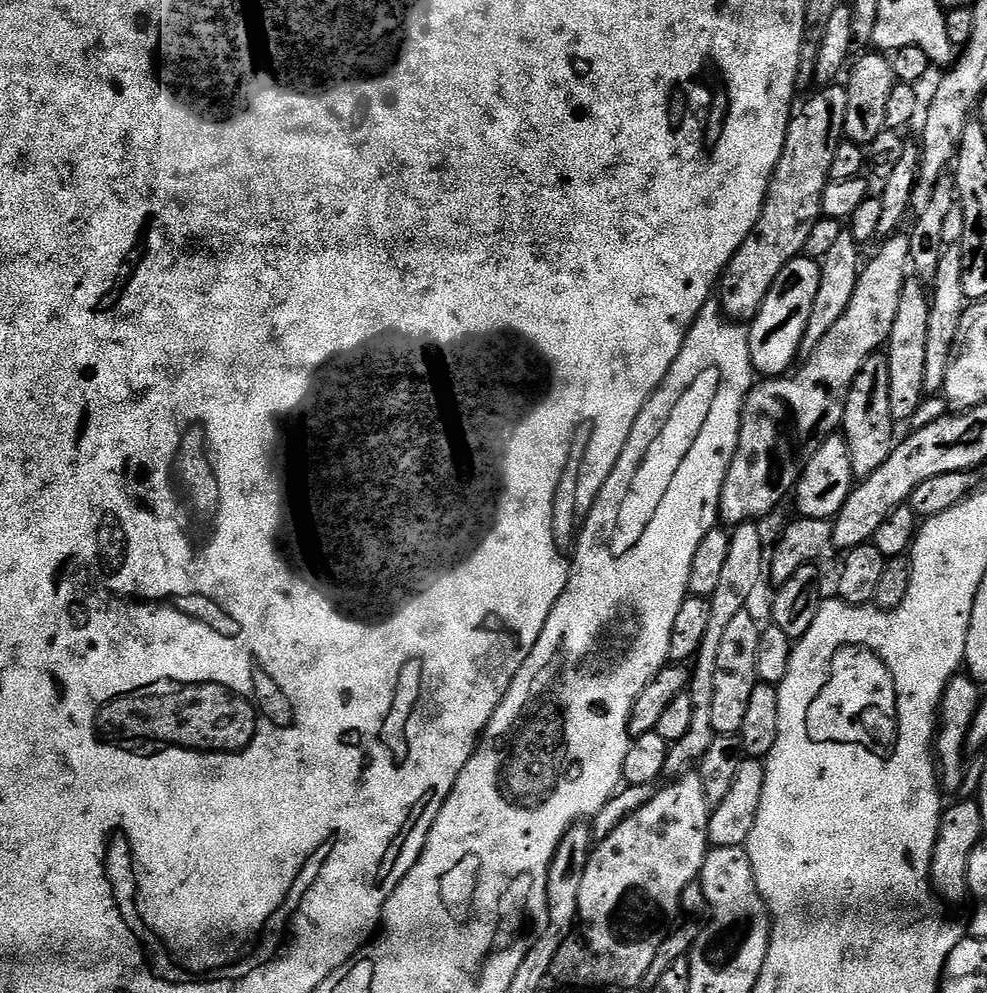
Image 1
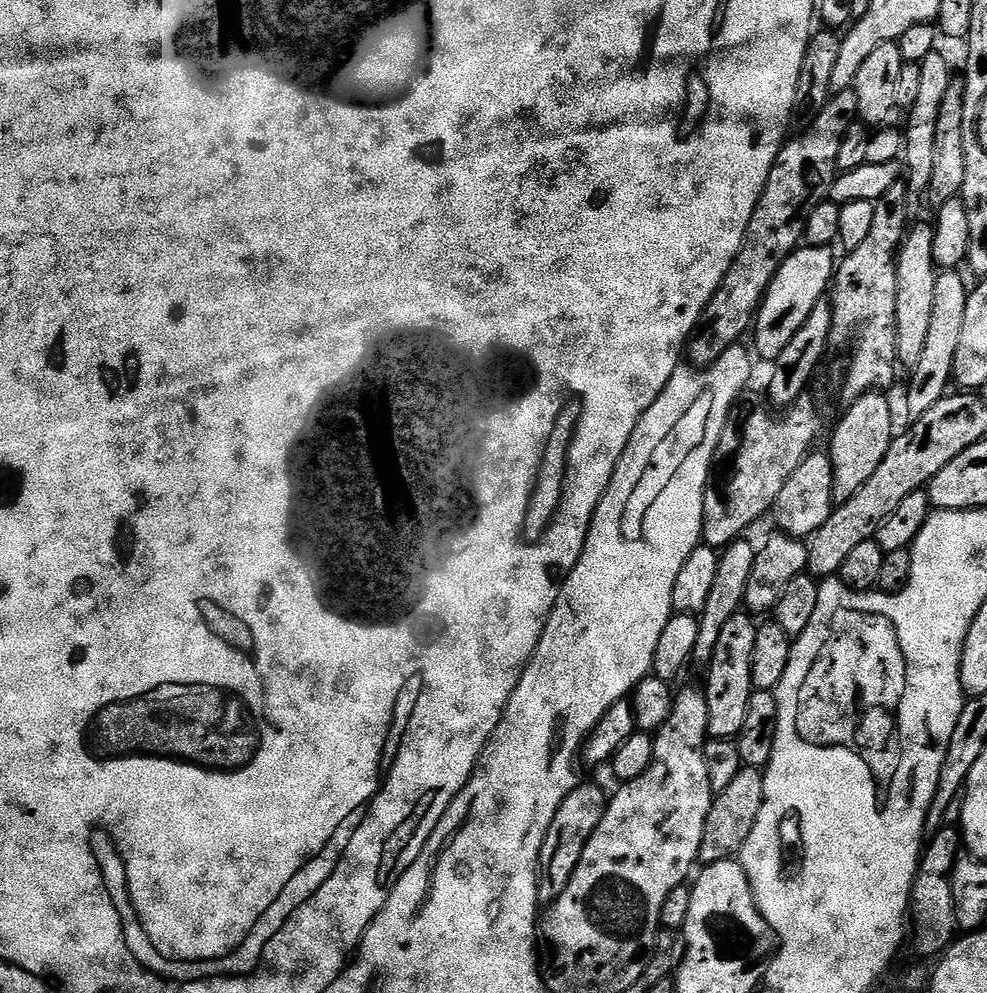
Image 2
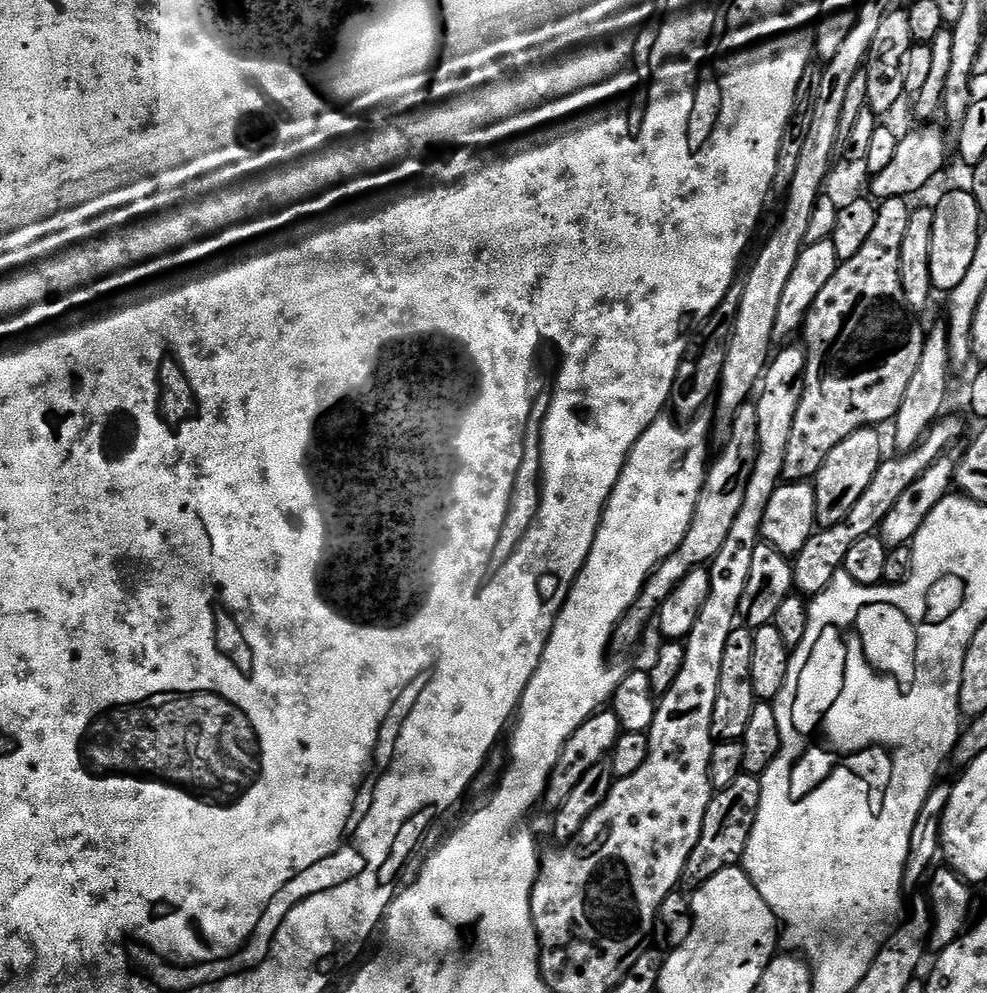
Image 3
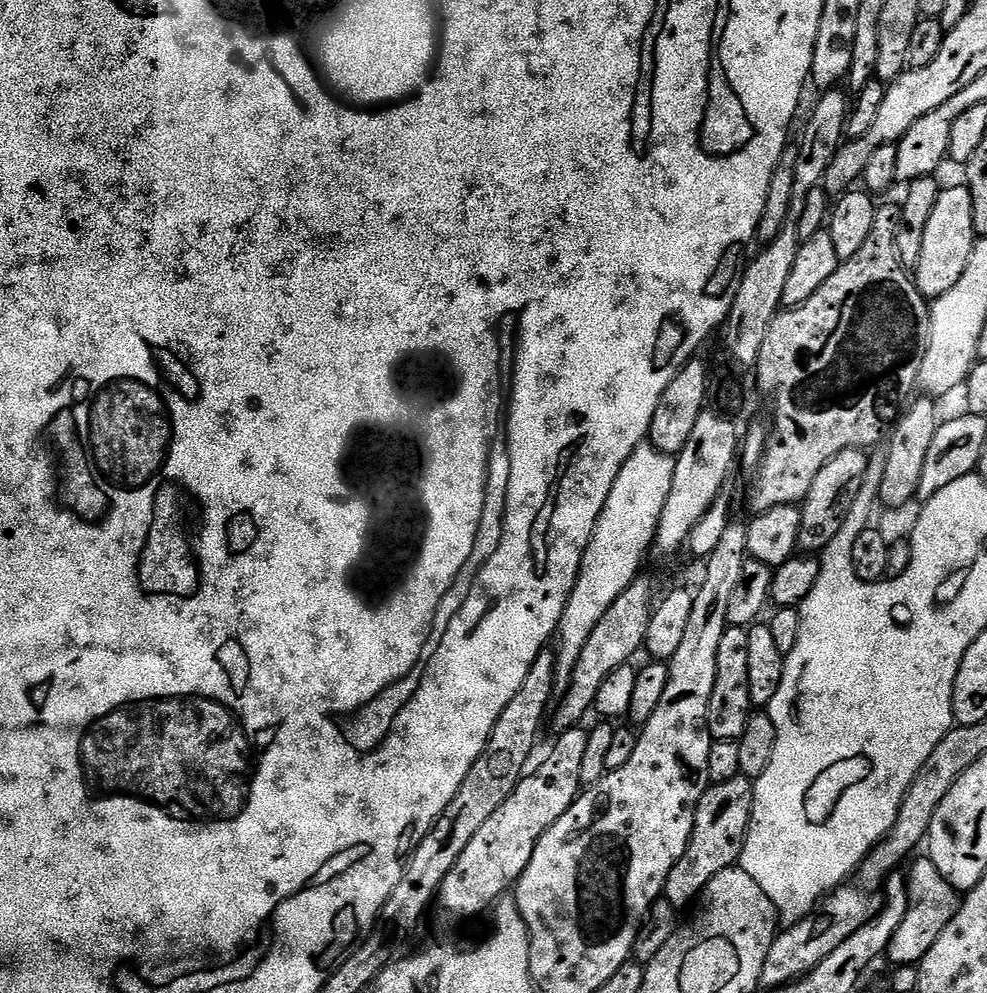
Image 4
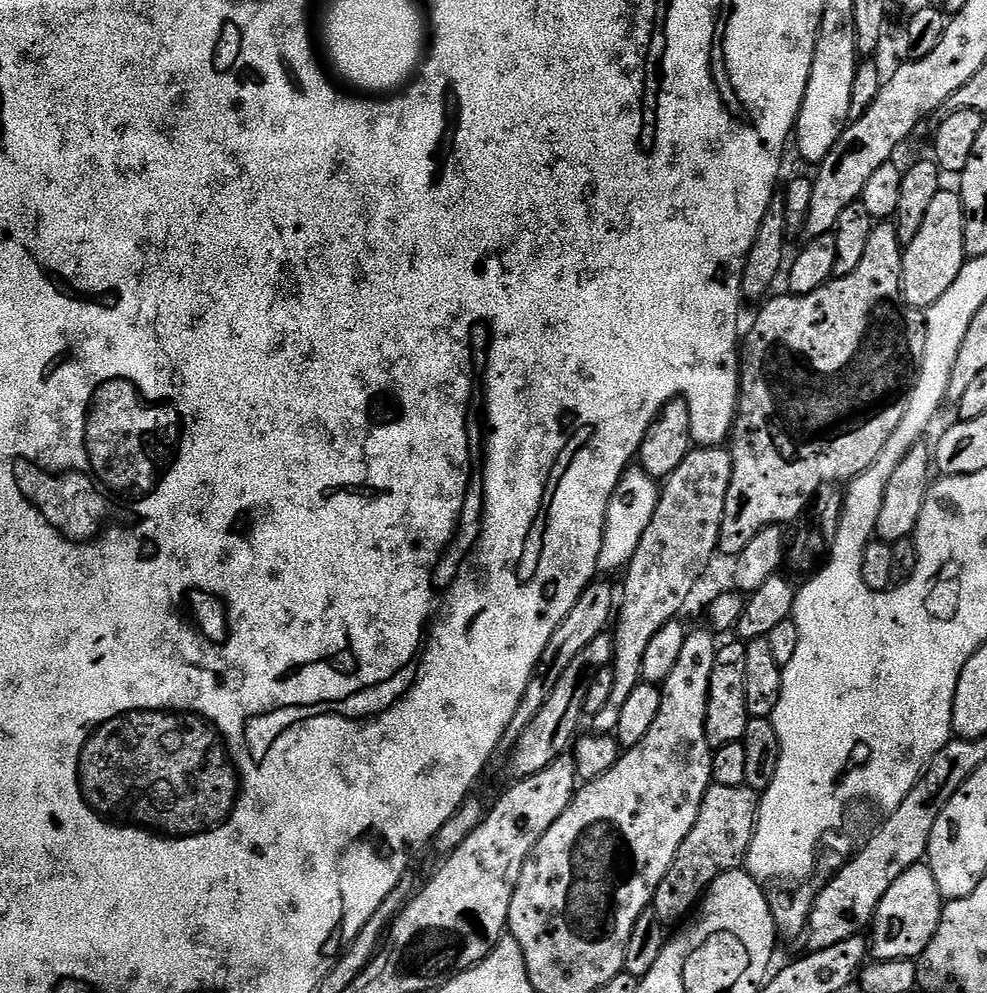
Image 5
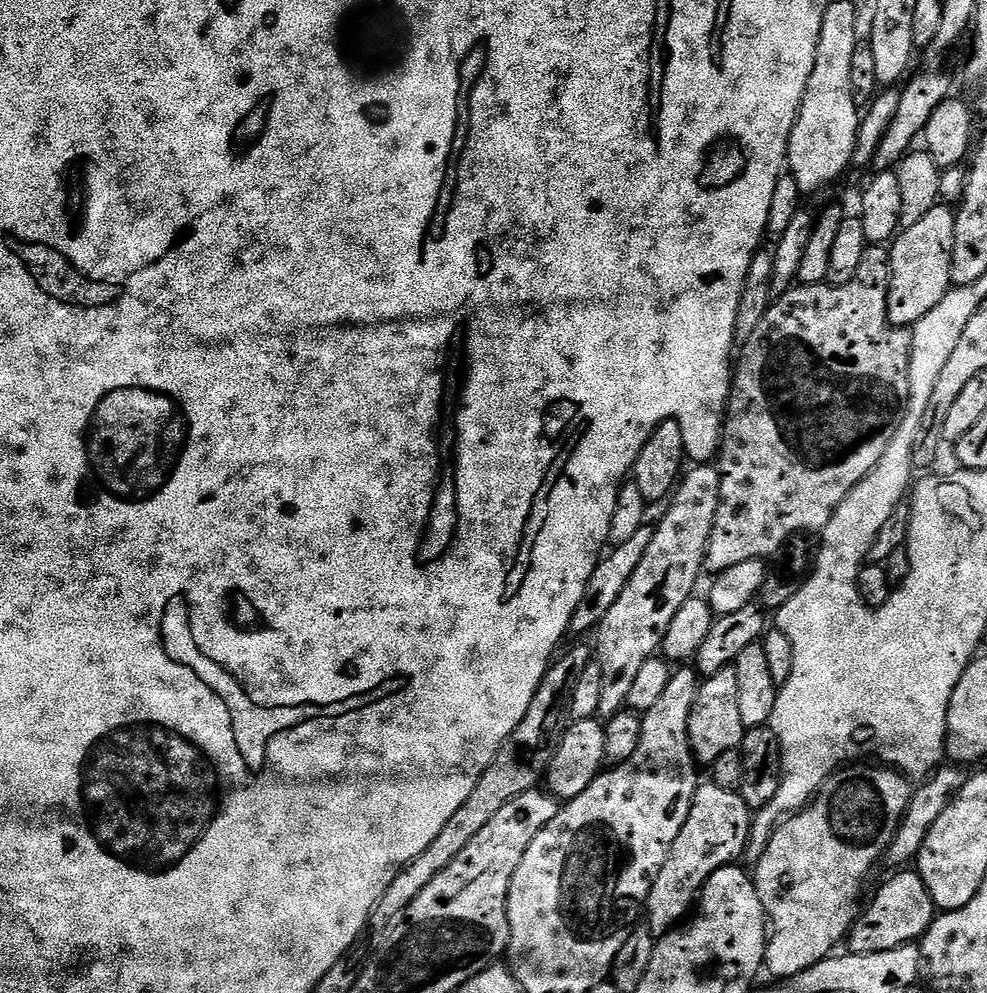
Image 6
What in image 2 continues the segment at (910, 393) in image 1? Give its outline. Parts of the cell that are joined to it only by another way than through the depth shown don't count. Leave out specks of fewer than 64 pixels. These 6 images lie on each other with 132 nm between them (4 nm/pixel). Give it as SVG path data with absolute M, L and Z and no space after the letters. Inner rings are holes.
M913 223L904 234L900 243L900 251L896 254L896 329L898 330L898 346L896 359L905 369L918 366L922 359L922 350L926 347L926 337L930 331L930 317L934 310L934 282L938 269L934 262L935 227L931 223Z

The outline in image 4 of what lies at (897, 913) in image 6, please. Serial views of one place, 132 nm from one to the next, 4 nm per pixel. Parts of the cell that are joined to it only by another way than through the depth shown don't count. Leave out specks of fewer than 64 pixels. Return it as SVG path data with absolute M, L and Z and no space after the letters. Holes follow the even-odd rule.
M927 858L921 860L913 859L912 868L907 869L908 874L908 905L906 906L906 918L902 918L902 926L898 926L897 933L890 942L886 953L887 959L893 960L896 966L916 966L919 965L920 959L938 942L938 936L942 930L954 918L962 903L961 893L938 874L938 866Z

